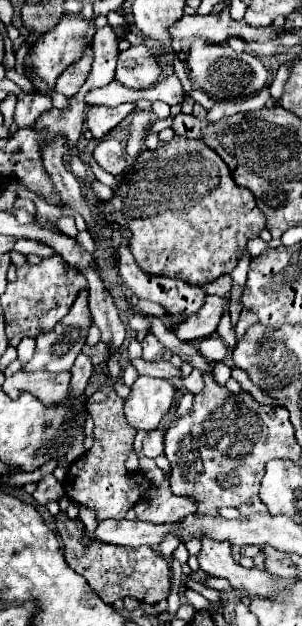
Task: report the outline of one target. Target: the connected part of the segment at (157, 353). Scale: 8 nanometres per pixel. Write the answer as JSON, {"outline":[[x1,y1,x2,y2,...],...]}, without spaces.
{"outline":[[151,333,143,339,143,359,145,361,169,361,171,359,171,351,167,347,163,347]]}

